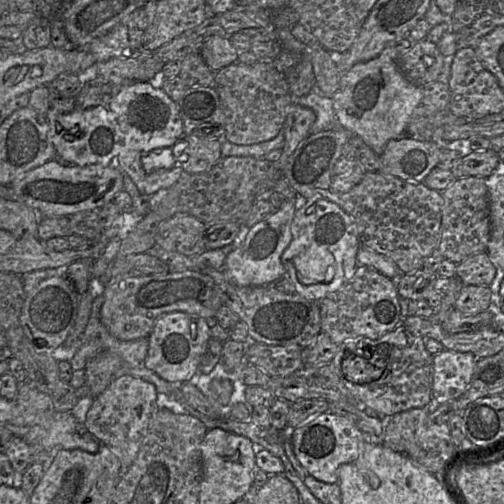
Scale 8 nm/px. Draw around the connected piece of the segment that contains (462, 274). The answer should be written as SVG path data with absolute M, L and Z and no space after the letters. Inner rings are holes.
M486 251L476 253L456 266L455 277L462 285L486 285L493 281L497 268Z

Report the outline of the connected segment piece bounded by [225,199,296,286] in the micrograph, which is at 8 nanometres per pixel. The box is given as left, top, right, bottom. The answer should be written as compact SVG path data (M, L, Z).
M286 199L282 207L250 227L242 244L226 258L225 274L228 281L238 286L262 286L286 276L281 256L292 240L291 224L295 212L295 201Z

